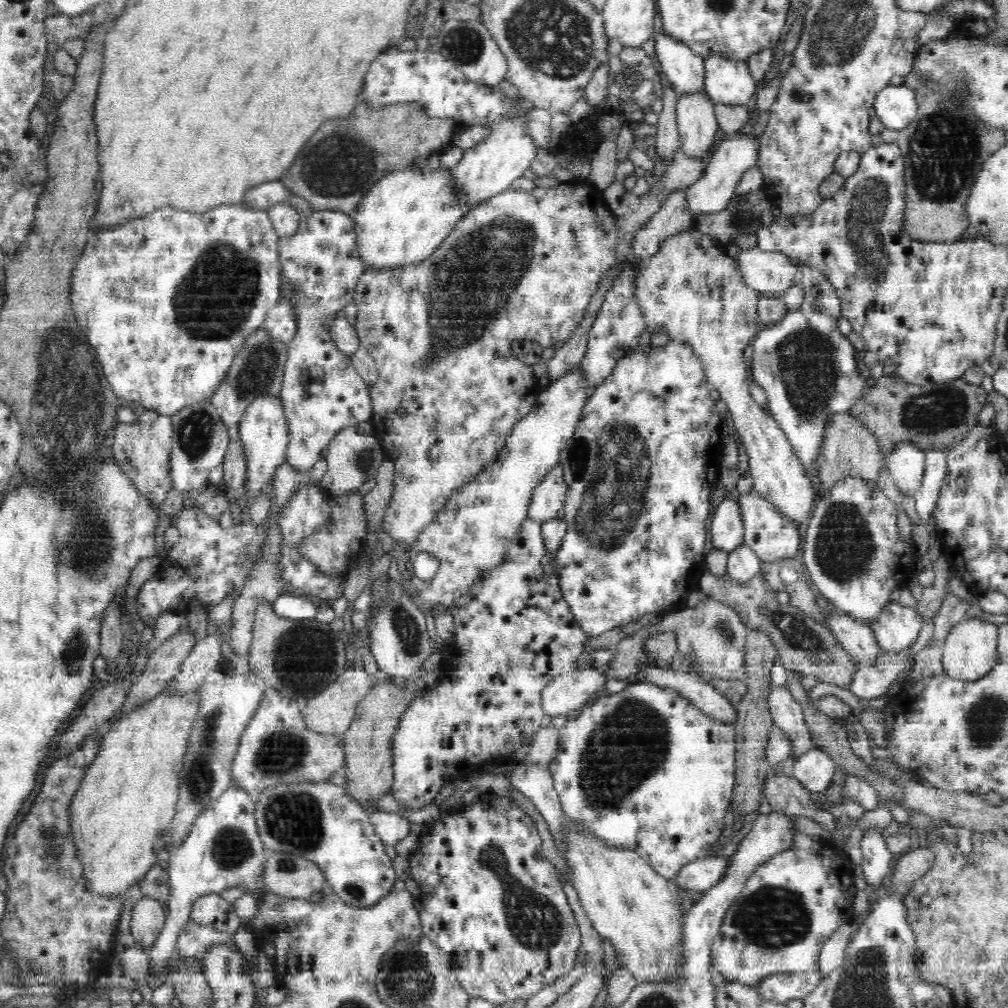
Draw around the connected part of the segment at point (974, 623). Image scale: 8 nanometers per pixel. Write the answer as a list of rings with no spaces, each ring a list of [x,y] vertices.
[[[971,618],[953,626],[942,643],[942,666],[944,674],[954,680],[976,682],[999,663],[996,625]]]

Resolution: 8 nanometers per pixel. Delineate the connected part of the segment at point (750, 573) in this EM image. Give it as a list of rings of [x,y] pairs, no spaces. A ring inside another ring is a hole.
[[[745,544],[729,553],[728,577],[738,583],[747,585],[755,576],[760,575],[761,558],[753,548]]]

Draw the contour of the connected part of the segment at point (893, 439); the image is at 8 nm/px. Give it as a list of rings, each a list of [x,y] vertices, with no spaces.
[[[883,375],[876,380],[872,388],[864,388],[854,404],[850,406],[849,413],[859,417],[859,421],[876,437],[876,446],[882,456],[888,456],[897,444],[902,441],[910,441],[920,448],[932,450],[932,448],[947,449],[956,442],[960,442],[972,428],[980,425],[978,416],[988,404],[989,397],[981,385],[974,385],[956,378],[946,383],[928,383],[925,386],[909,384],[901,380],[897,375]]]

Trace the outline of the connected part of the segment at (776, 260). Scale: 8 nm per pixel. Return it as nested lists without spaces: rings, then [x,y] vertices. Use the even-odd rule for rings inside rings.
[[[759,247],[740,250],[734,260],[743,285],[770,296],[781,295],[793,285],[793,279],[800,270],[781,253],[764,251]]]

